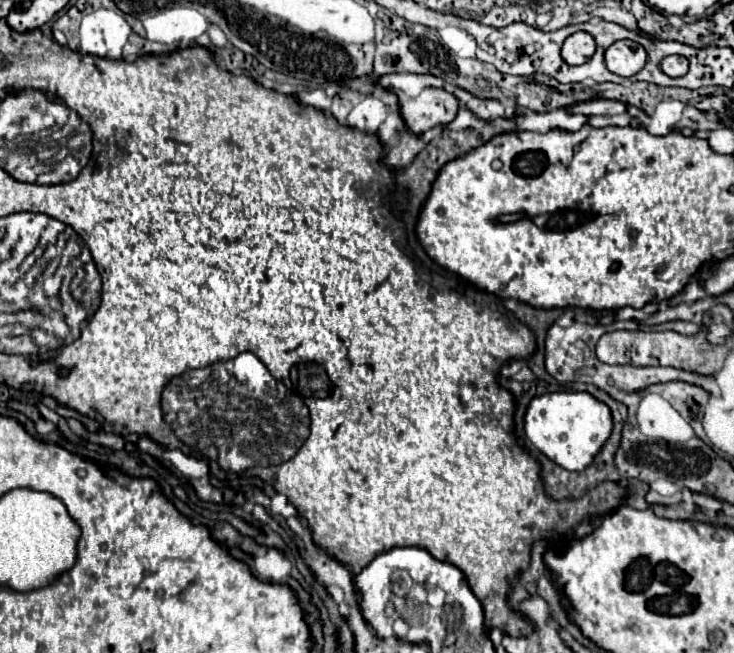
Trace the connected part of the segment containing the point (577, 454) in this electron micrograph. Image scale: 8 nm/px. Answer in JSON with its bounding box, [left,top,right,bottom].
[525,393,613,471]

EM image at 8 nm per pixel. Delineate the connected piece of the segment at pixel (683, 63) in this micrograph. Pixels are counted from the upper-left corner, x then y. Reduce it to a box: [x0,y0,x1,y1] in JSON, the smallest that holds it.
[661,55,689,77]

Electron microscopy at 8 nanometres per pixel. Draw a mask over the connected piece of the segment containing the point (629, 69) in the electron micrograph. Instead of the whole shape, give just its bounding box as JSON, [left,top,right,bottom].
[605,41,647,77]

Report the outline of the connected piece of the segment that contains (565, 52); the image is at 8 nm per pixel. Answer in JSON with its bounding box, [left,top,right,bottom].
[561,31,595,65]

